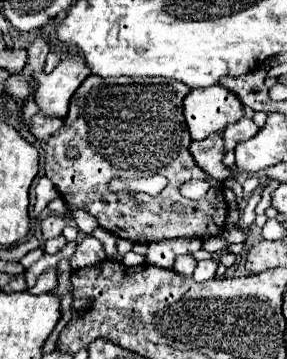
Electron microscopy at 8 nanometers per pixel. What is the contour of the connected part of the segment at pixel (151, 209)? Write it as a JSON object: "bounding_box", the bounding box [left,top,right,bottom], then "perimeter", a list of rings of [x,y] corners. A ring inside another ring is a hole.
{"bounding_box":[44,75,228,243],"perimeter":[[[90,75],[84,79],[84,83],[76,89],[70,101],[70,111],[64,117],[64,125],[48,139],[46,143],[46,153],[44,153],[44,175],[56,185],[58,193],[66,201],[70,211],[86,211],[94,215],[100,223],[100,227],[108,229],[112,235],[128,239],[132,243],[152,243],[152,241],[164,241],[164,239],[210,239],[210,237],[220,237],[224,227],[226,227],[226,213],[228,213],[228,203],[224,201],[224,187],[220,181],[208,177],[202,173],[190,151],[190,135],[184,125],[184,115],[182,115],[182,99],[188,95],[190,87],[182,85],[180,81],[172,79],[102,79]],[[76,147],[80,157],[76,161],[66,159],[66,149]],[[146,175],[164,175],[168,179],[166,189],[160,195],[146,195],[146,193],[108,193],[106,183],[112,177],[146,177]],[[190,179],[206,179],[210,183],[210,191],[206,197],[192,201],[186,199],[180,193],[182,183]],[[136,203],[144,203],[142,211],[134,211]]]}

